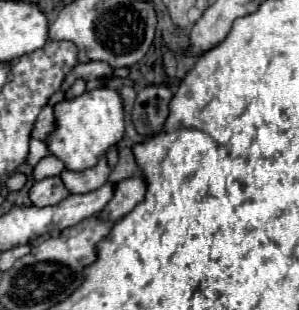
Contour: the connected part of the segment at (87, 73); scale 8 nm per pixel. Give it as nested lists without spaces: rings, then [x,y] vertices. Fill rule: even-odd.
[[[91,61],[91,63],[85,63],[85,65],[77,65],[67,77],[65,77],[65,81],[63,81],[63,85],[61,85],[61,91],[67,91],[71,85],[73,85],[73,81],[75,79],[85,79],[85,81],[89,81],[89,79],[95,79],[95,77],[105,77],[105,75],[111,75],[111,67],[109,65],[105,65],[105,63],[97,63],[97,61]]]

